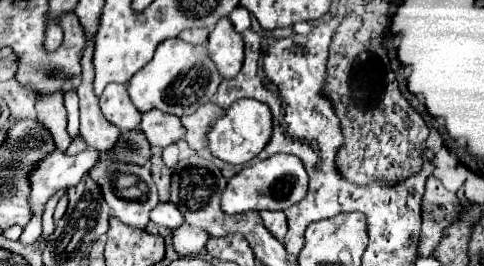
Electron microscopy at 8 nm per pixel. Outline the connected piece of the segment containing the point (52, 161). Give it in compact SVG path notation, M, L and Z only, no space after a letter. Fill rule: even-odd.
M88 146L86 150L82 150L82 152L76 154L76 156L64 156L62 152L56 150L56 152L50 154L46 160L42 160L42 164L38 164L38 170L32 172L32 180L30 180L30 182L32 182L30 205L33 214L30 222L24 227L22 236L20 236L20 242L22 242L24 246L30 246L30 244L34 244L34 242L40 238L40 232L42 232L42 212L44 212L44 204L48 202L48 198L50 198L56 190L60 190L60 188L78 184L80 178L96 164L98 158L100 158L100 152L96 152L94 148Z

